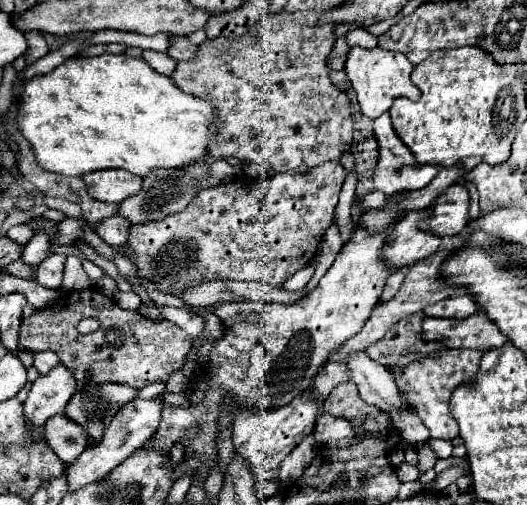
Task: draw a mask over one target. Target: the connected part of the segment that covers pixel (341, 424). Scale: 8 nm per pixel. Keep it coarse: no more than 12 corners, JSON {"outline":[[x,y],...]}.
{"outline":[[322,414],[316,442],[326,448],[354,444],[354,428],[344,418]]}

